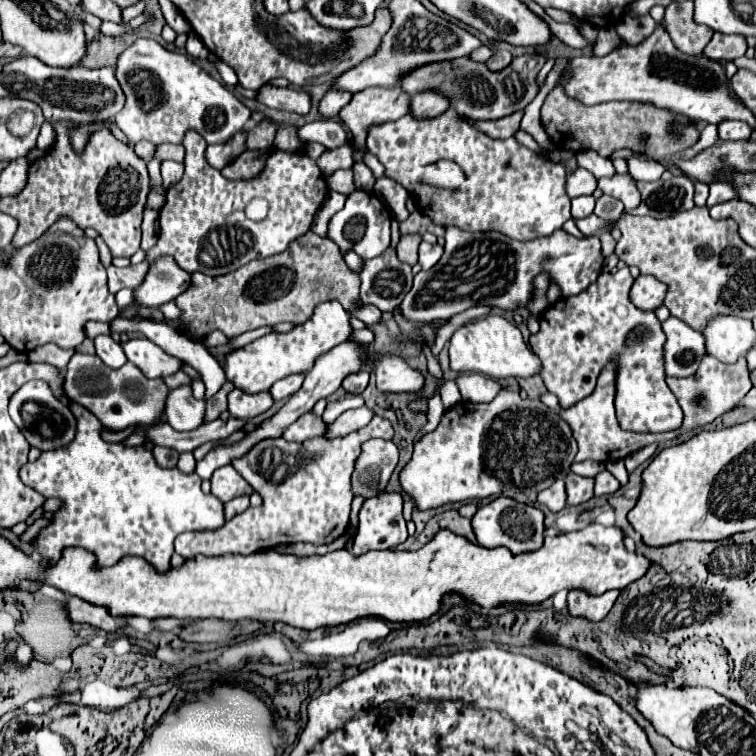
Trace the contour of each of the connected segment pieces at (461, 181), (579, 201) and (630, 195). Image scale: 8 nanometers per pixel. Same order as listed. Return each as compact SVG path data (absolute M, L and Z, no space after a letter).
M438 160L428 166L424 166L420 182L434 186L434 188L450 188L450 190L460 190L466 186L468 176L464 170L452 162L452 160Z
M578 196L572 198L572 218L586 218L594 212L594 196Z
M616 174L612 178L600 178L598 190L602 190L602 194L610 194L610 196L618 198L624 204L626 212L632 212L640 204L640 194L638 194L630 174Z

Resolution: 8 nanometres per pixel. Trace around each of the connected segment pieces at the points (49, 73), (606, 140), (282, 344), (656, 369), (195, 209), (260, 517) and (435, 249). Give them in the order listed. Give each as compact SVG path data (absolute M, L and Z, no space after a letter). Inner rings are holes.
M22 56L12 62L12 96L36 102L48 122L70 120L76 124L88 124L98 120L114 118L126 102L126 96L116 80L114 68L88 70L80 66L72 68L52 68L38 60L38 80L36 80L36 62L32 56Z
M556 86L544 100L542 106L542 126L552 138L552 142L560 146L568 146L574 150L596 150L600 156L610 156L618 148L630 148L636 152L648 152L656 158L668 158L674 152L680 152L682 148L692 146L700 138L700 130L696 126L686 126L680 142L668 136L668 126L674 122L674 116L666 110L656 110L654 106L642 104L642 102L606 102L606 104L596 104L596 106L584 106L578 104L576 100L568 98L560 86ZM646 132L650 138L646 146L638 142L640 134ZM570 134L584 134L584 140L576 144L566 144L564 138Z
M336 300L322 302L314 308L312 316L300 326L296 326L292 332L268 334L268 336L262 336L250 344L246 344L240 350L226 354L226 358L222 358L222 370L224 370L226 378L234 384L234 388L238 388L246 394L264 392L280 378L286 378L290 374L308 372L320 354L338 346L338 342L346 342L352 332L348 318L350 316L340 306L340 302L336 302Z
M628 268L616 272L602 272L596 282L576 296L560 298L540 314L540 330L530 336L530 348L542 360L542 380L548 392L556 394L562 408L576 404L580 398L592 394L598 374L608 366L616 366L616 410L618 422L632 432L666 432L682 424L682 410L670 392L664 376L664 342L666 334L662 322L654 312L640 310L630 300L630 286L634 278Z
M188 132L184 138L184 148L186 148L186 158L184 158L186 172L178 184L166 190L166 204L160 210L160 238L158 238L158 244L148 252L146 256L148 262L152 262L154 258L162 254L170 254L186 272L204 272L208 276L222 276L222 274L234 272L242 268L244 264L248 264L250 260L268 258L268 256L284 252L294 238L306 234L312 226L318 206L328 194L328 186L322 178L320 168L316 166L312 158L304 156L304 152L272 150L266 160L266 168L260 176L250 178L250 180L226 180L218 170L208 166L204 158L206 142L200 134ZM252 198L268 200L270 210L264 220L256 222L256 220L246 218L244 208L248 206Z
M374 416L372 422L344 438L310 438L302 444L298 442L286 442L284 438L268 438L254 444L244 456L234 458L232 466L240 472L242 478L246 478L248 484L254 486L254 490L264 498L264 504L254 510L246 510L226 522L224 526L216 530L200 530L200 532L184 532L176 538L176 552L184 560L192 560L196 554L202 556L226 556L226 554L252 554L258 548L276 546L282 542L310 542L310 544L328 544L336 538L340 538L346 532L348 516L350 516L350 504L352 504L352 492L350 492L350 474L354 470L354 462L360 454L360 444L370 438L392 438L392 426L388 420Z
M422 242L420 244L420 258L418 258L418 264L424 268L424 270L430 270L442 256L442 246L438 244L428 244L428 242Z

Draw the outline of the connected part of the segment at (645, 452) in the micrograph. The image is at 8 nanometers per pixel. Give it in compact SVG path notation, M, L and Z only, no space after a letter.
M653 443L636 451L632 455L624 458L623 461L627 471L629 473L632 473L642 463L651 458L654 455L657 447L658 447L657 443Z

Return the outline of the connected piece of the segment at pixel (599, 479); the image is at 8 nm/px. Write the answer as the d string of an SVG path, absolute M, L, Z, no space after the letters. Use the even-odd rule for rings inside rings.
M600 472L596 474L596 486L594 486L594 496L610 496L620 488L618 480L610 472Z

